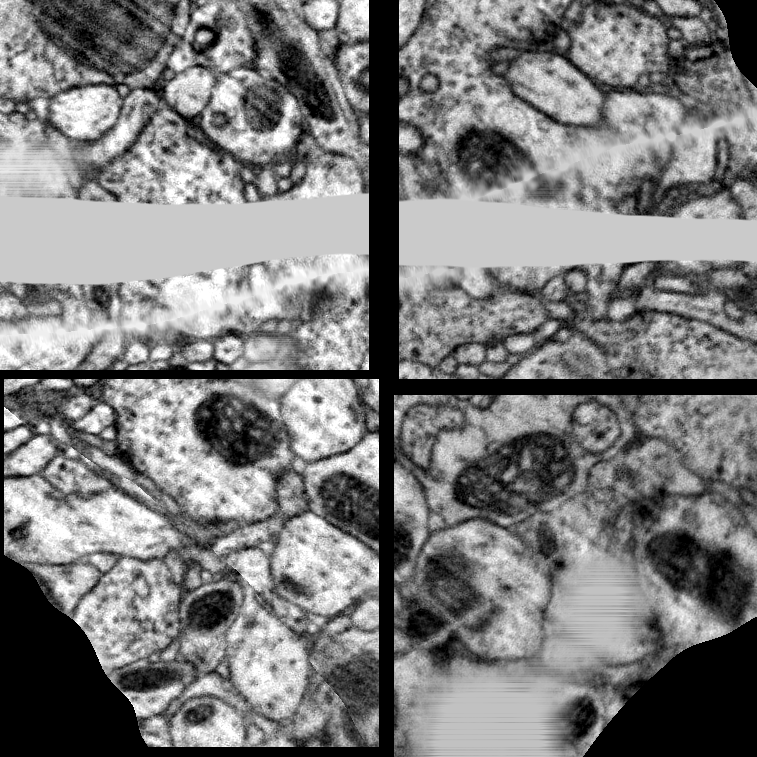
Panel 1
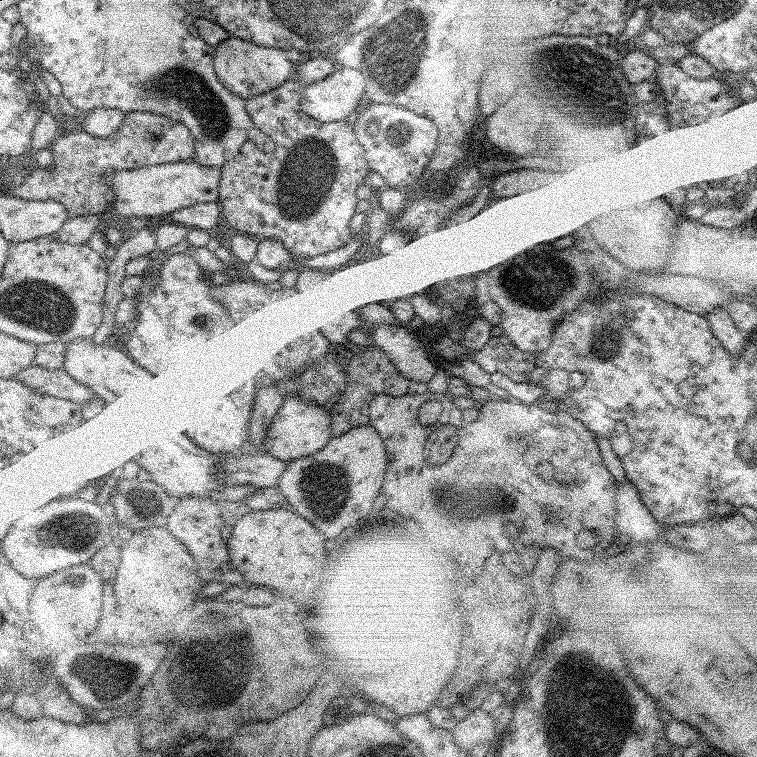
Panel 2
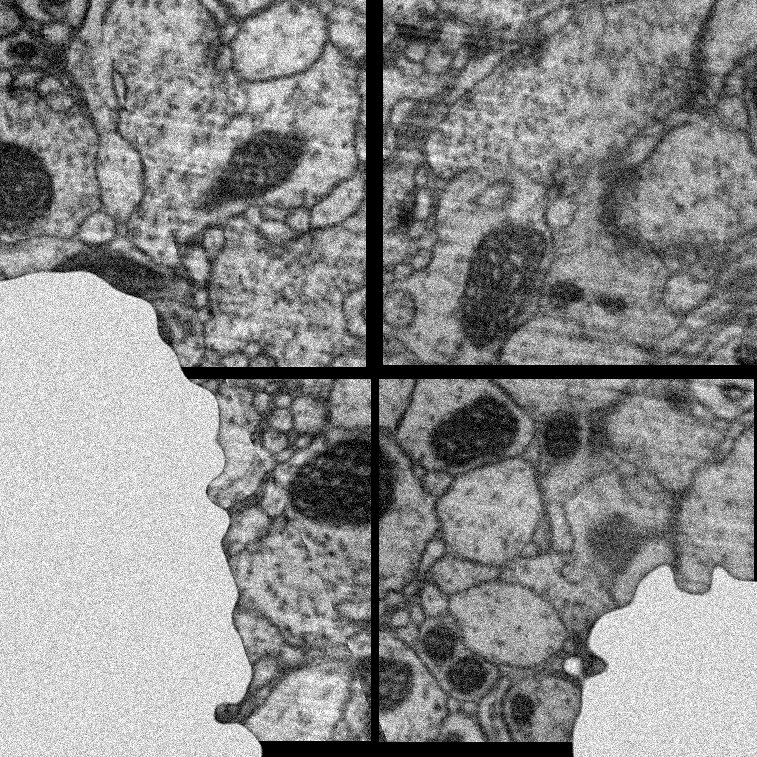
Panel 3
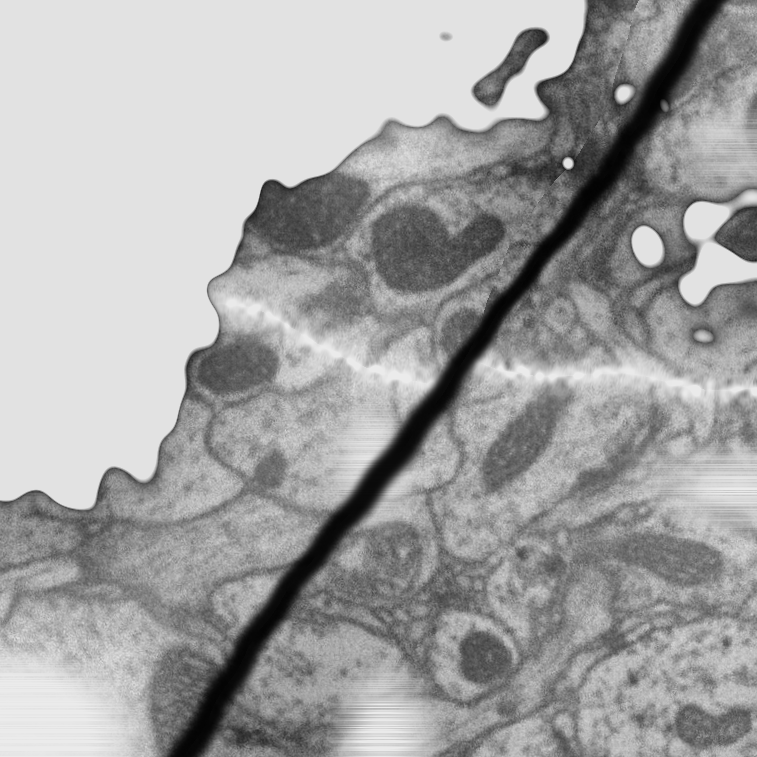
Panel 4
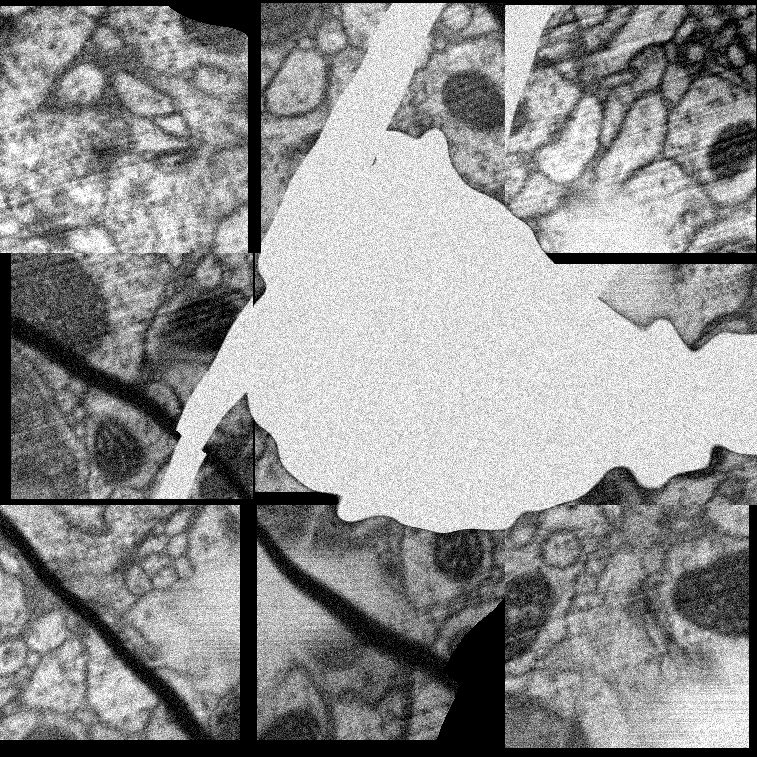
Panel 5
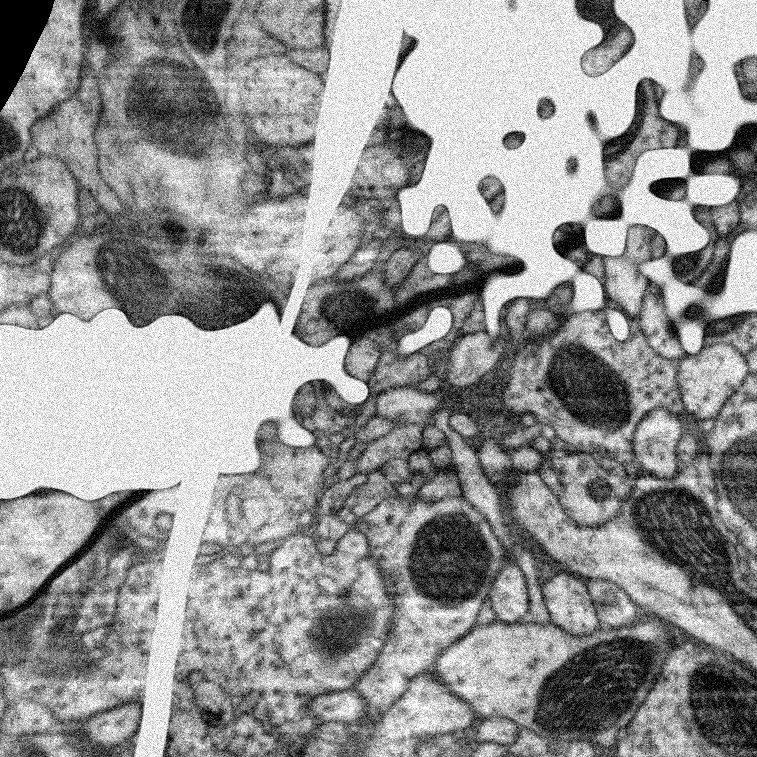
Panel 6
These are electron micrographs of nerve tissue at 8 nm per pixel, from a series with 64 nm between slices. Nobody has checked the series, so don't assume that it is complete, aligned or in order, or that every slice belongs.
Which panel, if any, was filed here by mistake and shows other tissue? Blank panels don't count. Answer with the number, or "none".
4

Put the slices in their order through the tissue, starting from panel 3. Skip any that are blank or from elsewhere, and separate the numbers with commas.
3, 1, 5, 2, 6

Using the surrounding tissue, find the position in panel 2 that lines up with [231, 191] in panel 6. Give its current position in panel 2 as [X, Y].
[265, 606]

